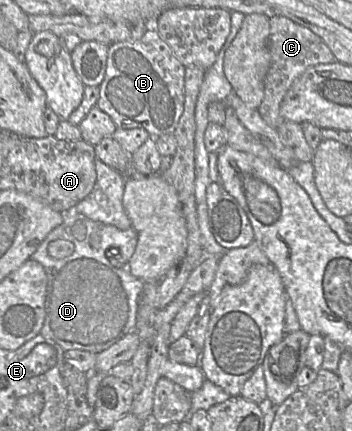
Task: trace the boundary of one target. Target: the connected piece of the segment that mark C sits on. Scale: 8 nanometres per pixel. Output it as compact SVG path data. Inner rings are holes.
M282 16L270 18L269 51L271 62L265 77L264 98L257 110L269 126L278 129L284 122L280 114L281 103L296 79L308 68L318 64L332 63L336 59L321 37Z

